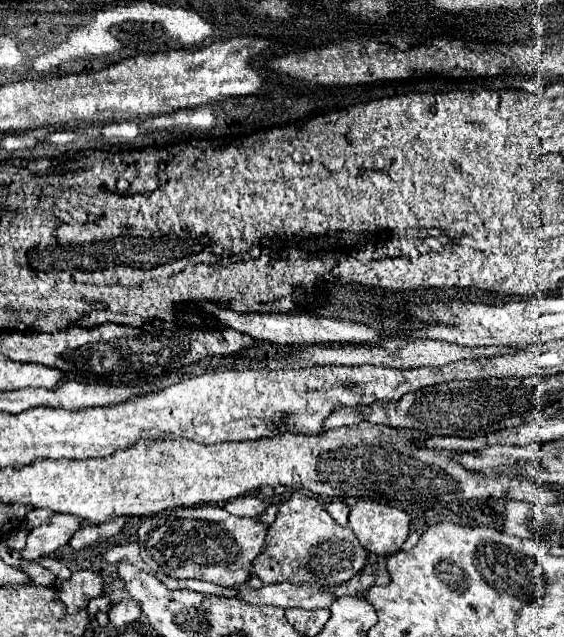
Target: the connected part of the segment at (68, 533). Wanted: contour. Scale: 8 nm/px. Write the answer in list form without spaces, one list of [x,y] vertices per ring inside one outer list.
[[[55,514],[55,518],[39,528],[29,532],[27,544],[21,550],[21,558],[31,562],[55,552],[59,546],[65,546],[75,530],[81,526],[81,520],[71,514]]]

